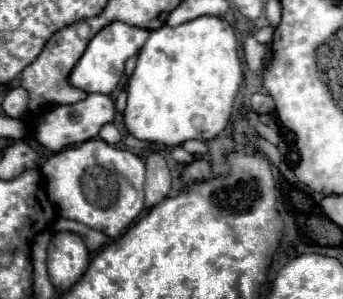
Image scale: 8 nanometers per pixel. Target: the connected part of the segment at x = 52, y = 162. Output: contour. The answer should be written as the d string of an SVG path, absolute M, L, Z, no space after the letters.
M94 138L78 148L62 150L48 158L40 170L48 198L62 218L78 220L110 238L120 238L145 208L144 160L130 150L112 148L104 140Z

